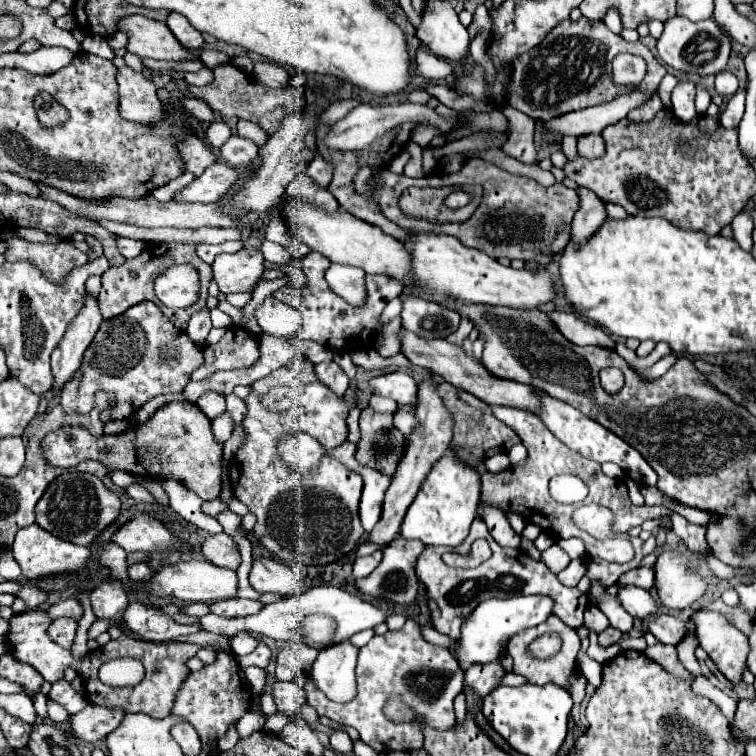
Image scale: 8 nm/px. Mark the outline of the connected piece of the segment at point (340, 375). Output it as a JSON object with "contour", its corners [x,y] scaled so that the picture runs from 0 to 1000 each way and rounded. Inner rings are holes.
{"contour":[[[422,480],[417,483],[417,496],[425,501],[427,509],[433,509],[438,517],[443,517],[446,525],[454,525],[462,512],[462,499],[454,493],[454,488],[446,480]]]}

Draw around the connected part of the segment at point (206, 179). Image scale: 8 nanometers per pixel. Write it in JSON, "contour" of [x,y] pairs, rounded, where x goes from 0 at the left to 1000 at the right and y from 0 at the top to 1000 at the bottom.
{"contour":[[[284,216],[274,221],[263,234],[231,255],[231,269],[284,269],[290,266],[303,247],[316,237],[316,229],[308,221]]]}

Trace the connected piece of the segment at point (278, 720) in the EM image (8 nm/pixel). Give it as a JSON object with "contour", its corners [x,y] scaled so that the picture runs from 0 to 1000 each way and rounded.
{"contour":[[[366,943],[366,946],[361,946],[361,948],[353,948],[353,954],[351,954],[351,959],[348,959],[348,967],[366,972],[377,959],[380,959],[380,948]]]}

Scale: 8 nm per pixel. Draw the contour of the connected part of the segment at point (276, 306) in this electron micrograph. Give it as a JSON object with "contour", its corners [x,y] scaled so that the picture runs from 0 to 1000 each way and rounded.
{"contour":[[[353,393],[337,411],[340,427],[348,440],[382,448],[398,435],[398,417],[388,406],[366,398],[364,393]]]}

